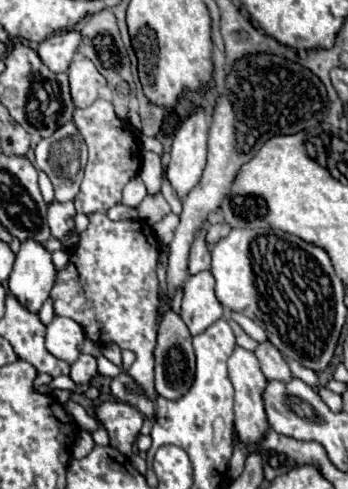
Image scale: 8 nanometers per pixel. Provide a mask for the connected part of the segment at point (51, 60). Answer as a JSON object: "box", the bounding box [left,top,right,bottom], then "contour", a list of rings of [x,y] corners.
{"box":[38,32,80,72],"contour":[[[66,32],[66,34],[52,34],[44,42],[38,44],[38,56],[40,60],[52,70],[52,72],[66,72],[70,66],[70,60],[74,58],[74,52],[80,44],[78,32]]]}

